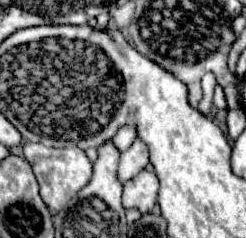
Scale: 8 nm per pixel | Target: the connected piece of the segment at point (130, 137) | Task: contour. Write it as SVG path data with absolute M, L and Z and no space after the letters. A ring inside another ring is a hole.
M123 127L123 129L119 129L119 133L113 137L113 145L119 149L119 153L123 153L125 149L129 149L131 147L131 143L135 141L135 137L137 137L137 133L135 133L135 127Z

